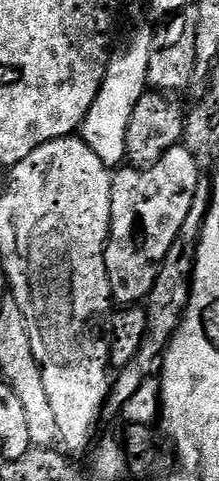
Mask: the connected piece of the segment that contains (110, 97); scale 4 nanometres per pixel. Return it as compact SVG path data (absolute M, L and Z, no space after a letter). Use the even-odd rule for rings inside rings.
M152 27L139 29L134 34L129 49L122 56L114 55L110 59L99 94L79 129L80 139L84 140L87 146L91 146L91 150L95 150L99 158L103 158L110 170L124 165L127 160L127 130L131 126L131 114L135 114L139 98L147 91L147 62L151 54L153 33Z

